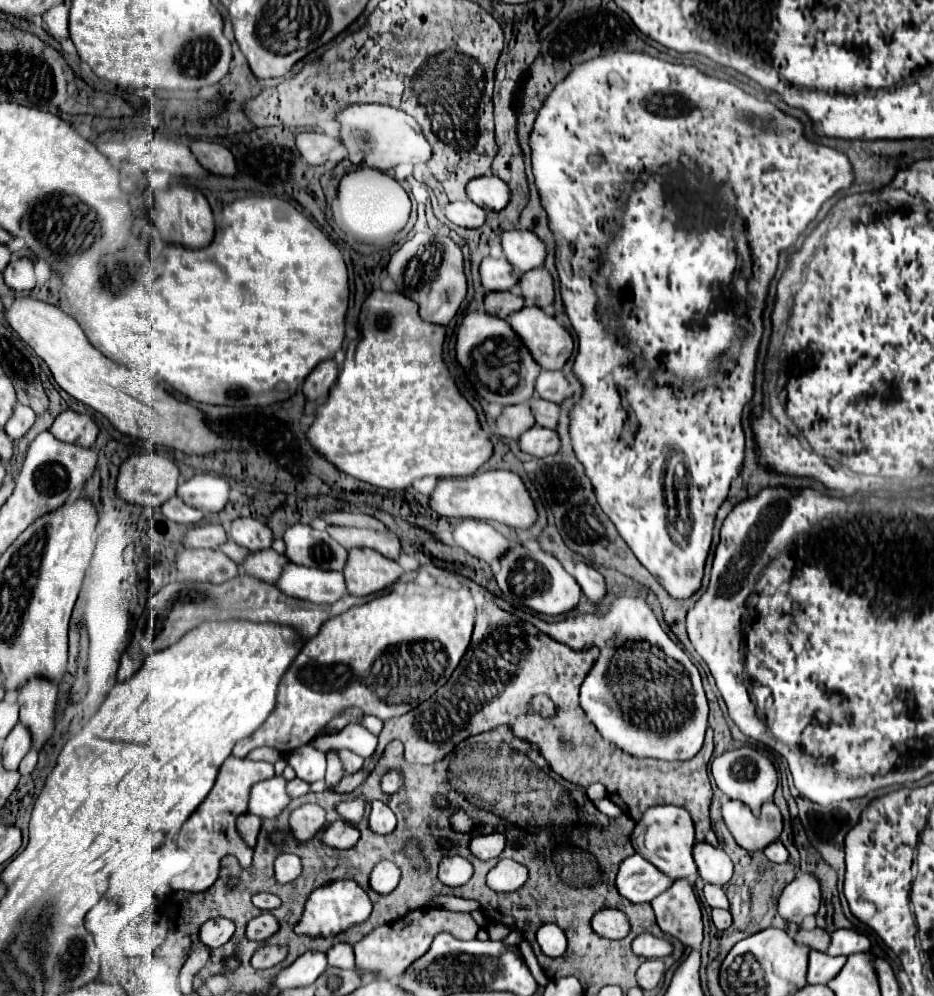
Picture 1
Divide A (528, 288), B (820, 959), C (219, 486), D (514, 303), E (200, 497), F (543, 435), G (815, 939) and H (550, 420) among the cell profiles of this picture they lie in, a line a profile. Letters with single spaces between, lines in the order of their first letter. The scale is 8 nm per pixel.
A
B
C E
D
F
G
H

